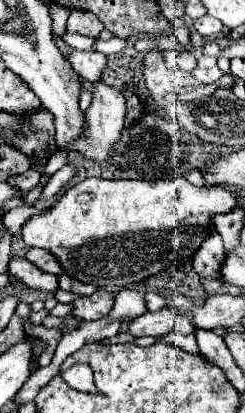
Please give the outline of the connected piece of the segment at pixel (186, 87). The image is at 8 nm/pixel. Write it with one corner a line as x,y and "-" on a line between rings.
150,51
144,57
144,77
146,87
160,107
166,107
174,101
201,99
220,88
216,87
216,83
200,83
187,71
168,69
162,51

